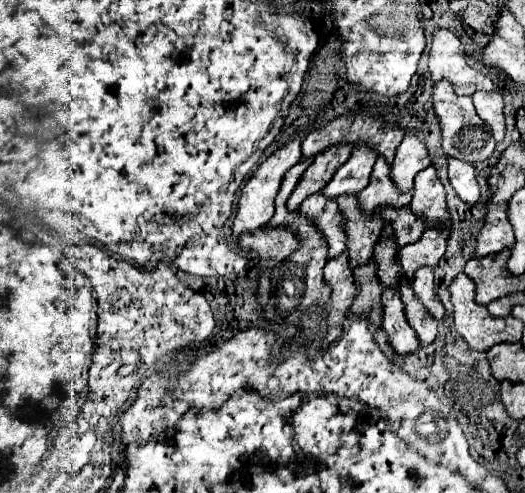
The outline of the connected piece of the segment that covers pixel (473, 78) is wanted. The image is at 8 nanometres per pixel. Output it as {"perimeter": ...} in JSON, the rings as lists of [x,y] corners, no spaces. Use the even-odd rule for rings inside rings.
{"perimeter":[[[446,28],[436,30],[432,36],[428,68],[432,80],[448,80],[460,96],[472,96],[476,90],[496,90],[496,84],[484,72],[466,62],[460,40]]]}

